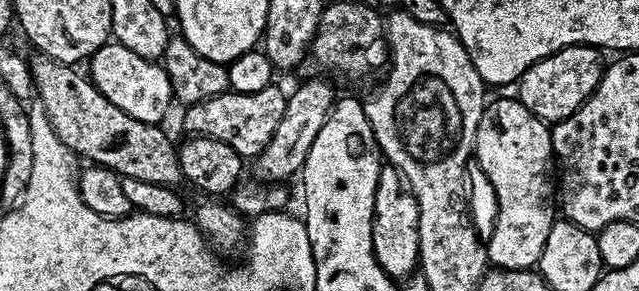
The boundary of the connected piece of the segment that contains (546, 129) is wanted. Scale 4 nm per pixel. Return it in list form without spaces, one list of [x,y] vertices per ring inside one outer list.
[[[517,97],[498,99],[487,102],[480,125],[474,138],[474,154],[476,167],[482,170],[484,178],[490,182],[494,195],[498,198],[498,220],[494,223],[494,232],[490,235],[490,243],[485,244],[486,258],[495,268],[504,271],[528,271],[537,268],[540,257],[544,253],[544,241],[548,241],[548,229],[552,229],[556,218],[556,160],[550,127],[543,123],[520,102]]]

